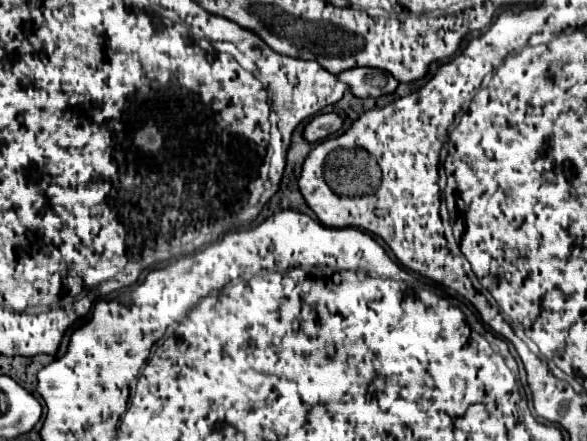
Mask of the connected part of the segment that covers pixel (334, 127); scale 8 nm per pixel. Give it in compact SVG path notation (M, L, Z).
M319 114L305 126L303 136L309 142L319 142L323 138L337 134L341 126L343 126L343 118L339 114Z

